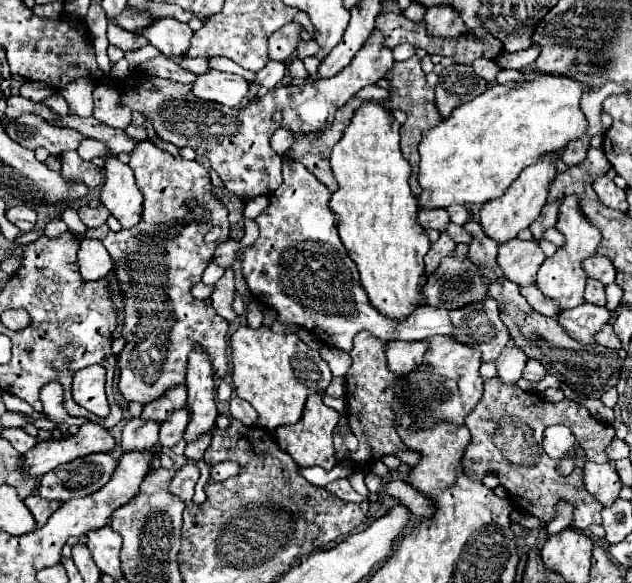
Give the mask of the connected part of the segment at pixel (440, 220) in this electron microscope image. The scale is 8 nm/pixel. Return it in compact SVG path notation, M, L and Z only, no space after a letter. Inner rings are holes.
M418 208L418 224L420 226L424 226L424 228L434 228L434 230L444 230L446 228L446 224L450 222L448 220L448 214L446 214L446 210L422 210L422 208Z

